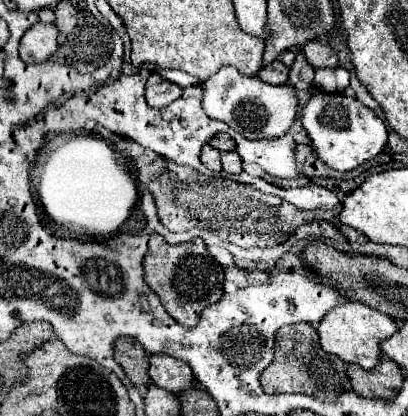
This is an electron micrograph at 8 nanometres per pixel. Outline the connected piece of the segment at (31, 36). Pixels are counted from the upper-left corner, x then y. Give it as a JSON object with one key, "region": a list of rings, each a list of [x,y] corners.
{"region":[[[35,23],[21,39],[19,57],[25,63],[43,63],[57,51],[57,27],[49,23]]]}

